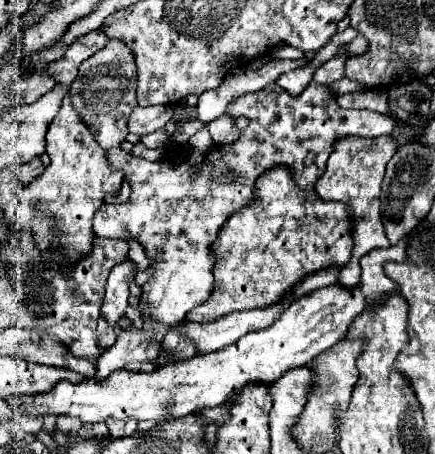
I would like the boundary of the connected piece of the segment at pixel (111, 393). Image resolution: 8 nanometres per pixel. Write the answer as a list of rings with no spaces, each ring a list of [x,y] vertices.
[[[404,236],[396,246],[390,246],[386,250],[370,250],[368,256],[362,258],[362,276],[356,288],[330,284],[326,288],[308,292],[302,298],[294,300],[290,308],[284,310],[272,326],[250,332],[228,348],[204,356],[196,354],[194,358],[180,360],[166,368],[158,368],[150,374],[120,370],[110,374],[102,382],[96,382],[94,378],[86,378],[82,384],[60,380],[46,394],[22,396],[20,410],[30,416],[48,412],[68,414],[78,416],[84,424],[94,424],[104,422],[108,416],[132,416],[136,420],[162,420],[166,416],[182,418],[194,410],[206,406],[212,408],[228,400],[234,400],[242,392],[242,388],[248,386],[248,382],[270,384],[278,380],[286,370],[306,366],[318,354],[340,342],[346,336],[350,322],[368,306],[368,302],[380,302],[384,294],[394,292],[398,288],[398,284],[386,276],[384,264],[406,260],[406,244],[408,236]]]

